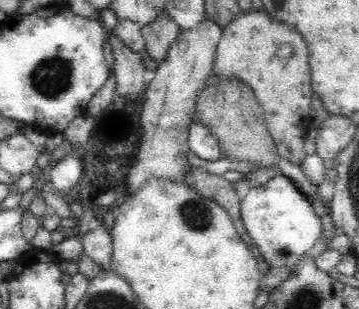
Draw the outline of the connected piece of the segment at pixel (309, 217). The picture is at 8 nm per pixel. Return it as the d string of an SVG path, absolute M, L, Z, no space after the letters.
M282 175L274 176L262 186L252 187L243 198L239 213L241 213L245 231L259 249L259 256L269 266L290 267L298 263L322 234L322 222L311 208L311 201L292 184L289 178Z

